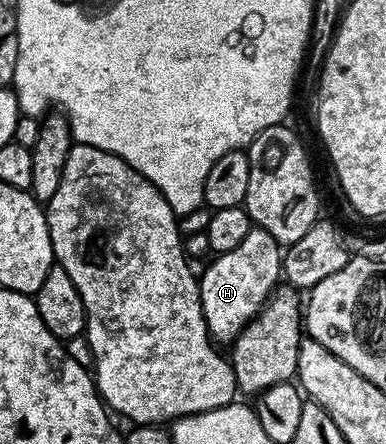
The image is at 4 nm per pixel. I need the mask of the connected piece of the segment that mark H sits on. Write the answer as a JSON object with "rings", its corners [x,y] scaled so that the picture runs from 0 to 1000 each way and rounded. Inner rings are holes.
{"rings":[[[650,509],[632,543],[622,543],[611,561],[591,561],[591,570],[552,577],[554,586],[536,597],[534,613],[521,613],[513,649],[534,736],[557,775],[604,775],[606,761],[637,739],[637,730],[666,714],[689,676],[723,644],[733,572],[733,559],[710,541],[705,525]]]}

